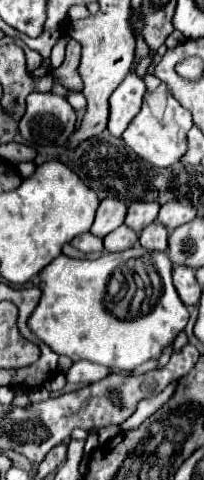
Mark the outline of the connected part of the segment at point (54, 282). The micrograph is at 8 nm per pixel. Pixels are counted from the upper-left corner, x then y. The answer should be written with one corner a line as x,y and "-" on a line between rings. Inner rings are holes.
140,244
124,252
104,252
98,260
60,254
38,272
38,288
42,290
42,298
38,308
30,314
28,328
56,354
68,356
74,362
90,360
116,370
132,370
146,360
160,358
162,348
174,342
176,334
184,330
188,322
188,310
174,290
170,270
172,262
166,252
150,252
-
114,280
120,282
120,290
116,294
110,292
110,284

